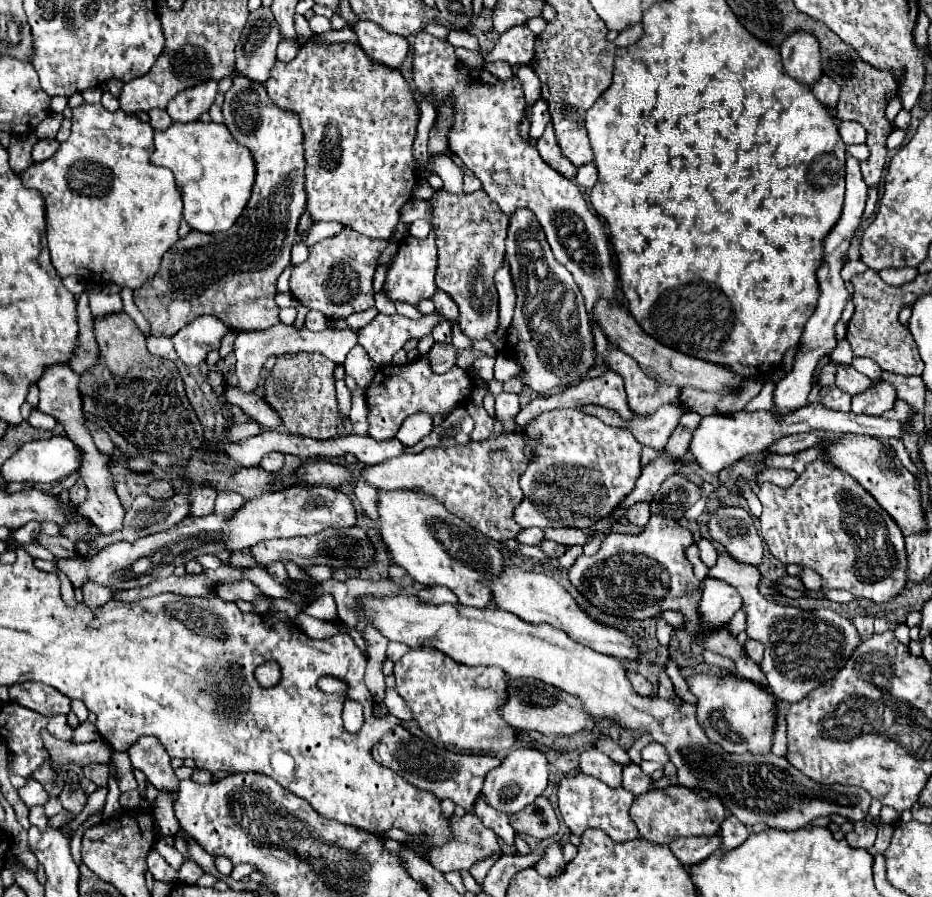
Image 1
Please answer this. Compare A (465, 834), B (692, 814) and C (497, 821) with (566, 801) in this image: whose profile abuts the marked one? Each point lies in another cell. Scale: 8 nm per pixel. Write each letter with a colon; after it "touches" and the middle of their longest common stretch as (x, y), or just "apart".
A: apart
B: touches (631, 817)
C: apart

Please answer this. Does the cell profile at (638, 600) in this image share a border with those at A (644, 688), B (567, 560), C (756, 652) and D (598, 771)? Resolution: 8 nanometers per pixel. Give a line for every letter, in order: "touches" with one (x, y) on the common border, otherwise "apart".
A: apart
B: touches (575, 560)
C: touches (750, 657)
D: apart

